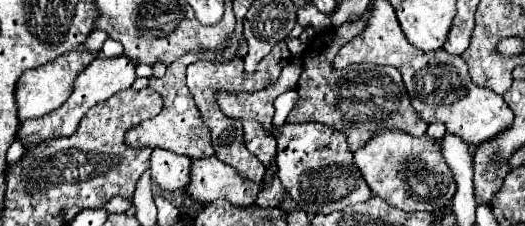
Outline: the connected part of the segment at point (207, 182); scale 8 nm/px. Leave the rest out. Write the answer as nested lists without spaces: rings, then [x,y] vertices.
[[[217,157],[192,159],[190,177],[185,193],[191,201],[201,205],[225,199],[235,207],[247,207],[255,203],[261,189],[257,183],[241,177],[233,167],[225,165]]]

